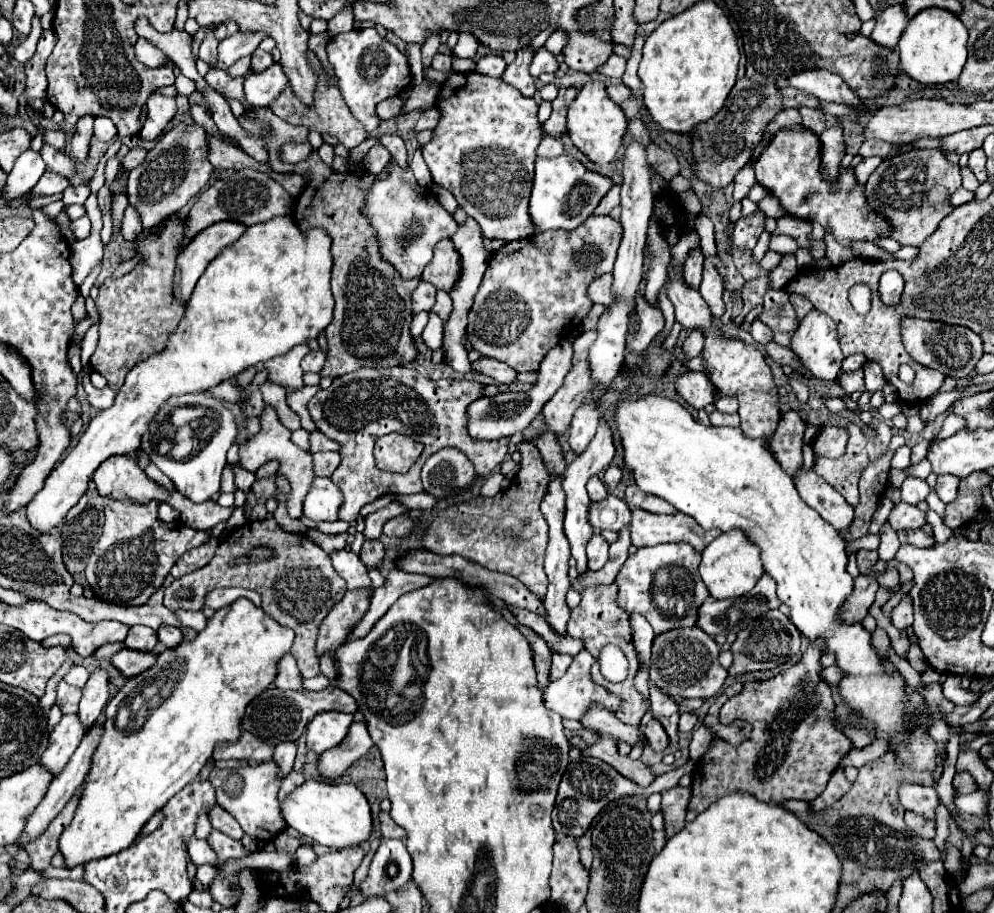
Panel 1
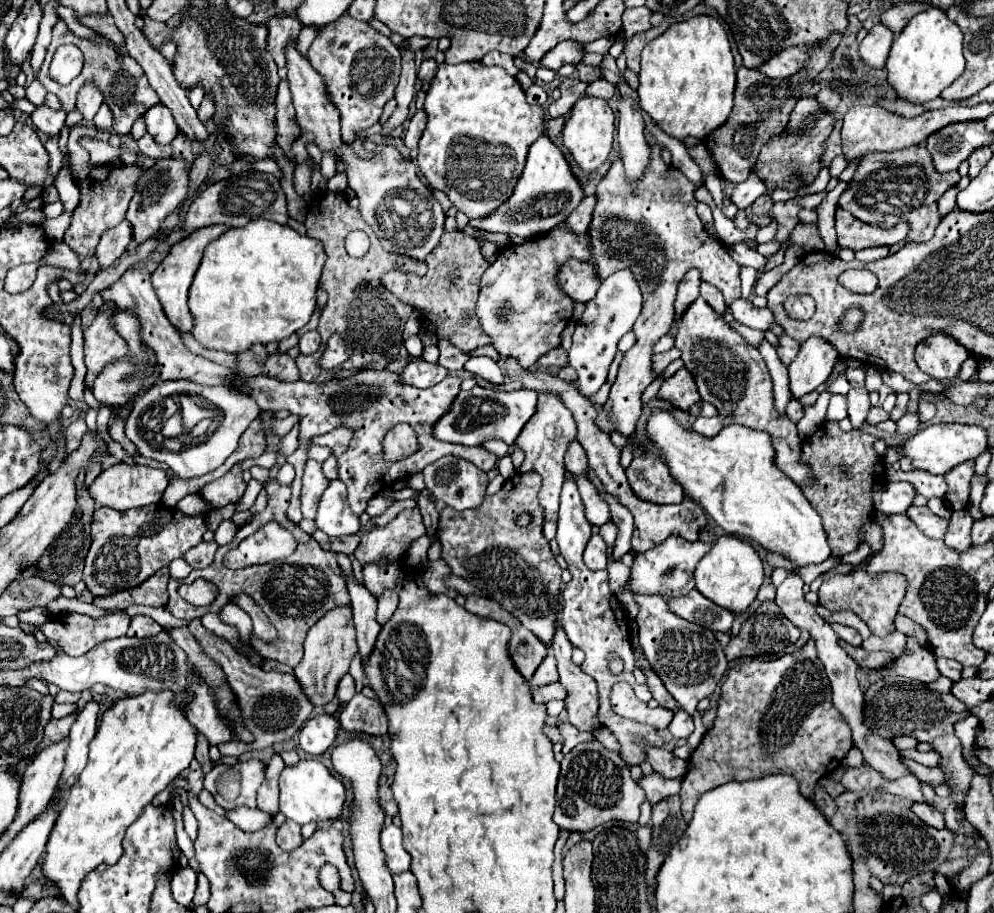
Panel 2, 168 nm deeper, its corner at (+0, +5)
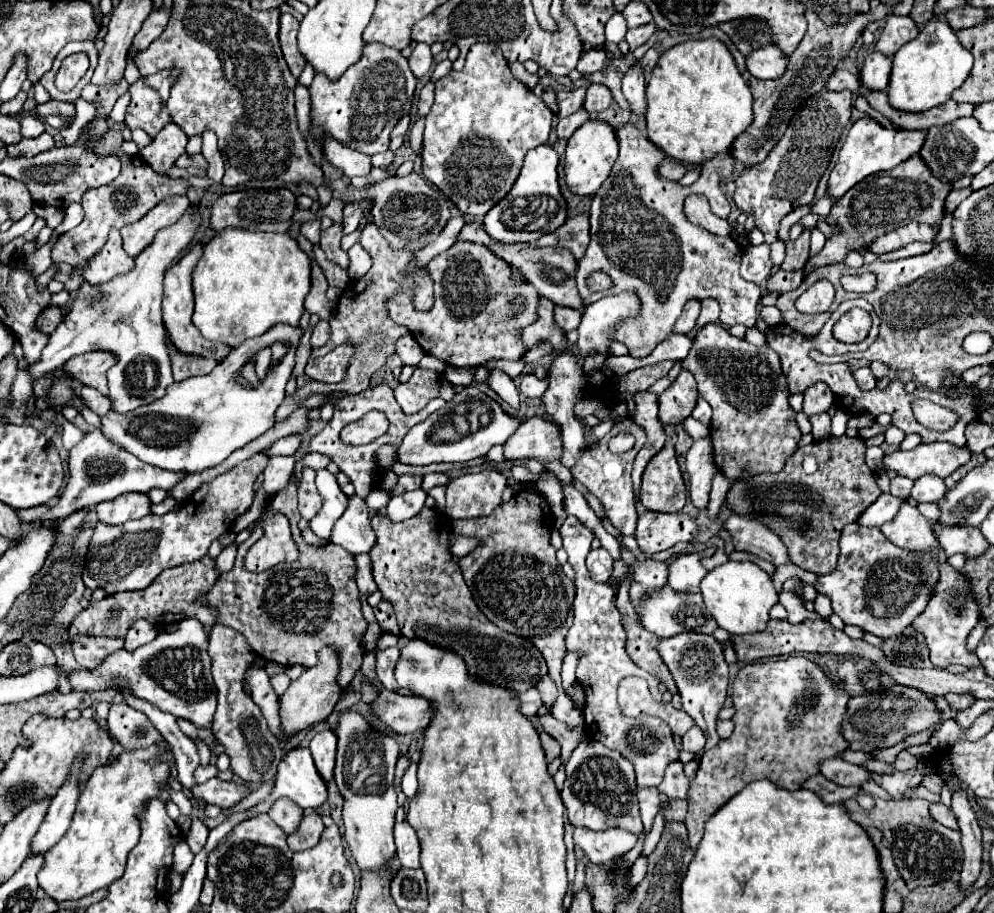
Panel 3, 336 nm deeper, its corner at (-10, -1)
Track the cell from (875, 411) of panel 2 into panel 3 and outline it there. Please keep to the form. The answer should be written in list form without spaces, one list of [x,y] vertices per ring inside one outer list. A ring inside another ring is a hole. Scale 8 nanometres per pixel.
[[[859,414],[857,416],[852,416],[848,422],[848,428],[854,428],[860,430],[865,427],[870,427],[876,422],[876,418],[869,416],[869,414]]]

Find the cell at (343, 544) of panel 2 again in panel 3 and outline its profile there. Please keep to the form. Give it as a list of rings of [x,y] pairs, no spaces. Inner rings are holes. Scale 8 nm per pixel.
[[[359,554],[355,556],[355,562],[357,562],[357,586],[359,586],[359,592],[361,596],[369,596],[377,590],[375,582],[373,582],[373,576],[371,576],[371,560],[367,554]]]

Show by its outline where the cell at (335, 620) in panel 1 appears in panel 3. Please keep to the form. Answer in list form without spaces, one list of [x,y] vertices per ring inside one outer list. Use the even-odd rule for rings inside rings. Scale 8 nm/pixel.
[[[323,648],[319,652],[319,664],[305,670],[297,680],[291,682],[291,686],[285,690],[285,694],[279,696],[279,718],[281,718],[281,728],[283,728],[283,734],[277,736],[279,740],[287,742],[297,732],[301,732],[317,722],[323,722],[331,716],[331,712],[341,696],[341,688],[337,686],[337,674],[339,674],[337,652],[331,648]]]

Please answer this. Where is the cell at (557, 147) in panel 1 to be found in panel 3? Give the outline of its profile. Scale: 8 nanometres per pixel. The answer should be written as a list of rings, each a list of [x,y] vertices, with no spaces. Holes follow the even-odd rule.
[[[579,110],[579,112],[575,112],[575,114],[571,114],[571,116],[567,116],[567,118],[561,118],[559,122],[557,122],[557,136],[559,138],[571,138],[571,134],[583,124],[583,122],[587,122],[589,120],[589,112],[587,110]]]

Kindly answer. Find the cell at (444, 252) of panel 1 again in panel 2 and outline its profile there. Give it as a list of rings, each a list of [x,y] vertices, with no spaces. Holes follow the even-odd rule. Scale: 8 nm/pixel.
[[[463,230],[445,232],[439,244],[425,260],[427,274],[423,278],[403,274],[403,272],[389,272],[383,276],[381,284],[391,290],[399,300],[415,306],[421,312],[423,324],[429,322],[437,328],[437,336],[451,340],[459,350],[471,352],[479,346],[491,344],[489,336],[481,330],[475,318],[475,302],[479,296],[479,278],[487,270],[489,262],[481,256],[479,244],[475,238],[465,234]]]

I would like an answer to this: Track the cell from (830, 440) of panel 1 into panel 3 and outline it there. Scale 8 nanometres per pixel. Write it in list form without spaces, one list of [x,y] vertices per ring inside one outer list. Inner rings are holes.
[[[827,438],[799,448],[779,474],[753,474],[735,480],[727,492],[727,506],[739,516],[763,520],[779,534],[791,554],[791,562],[815,574],[835,570],[841,528],[879,498],[881,490],[865,464],[865,442],[861,438]],[[773,516],[783,520],[775,522]],[[805,528],[805,530],[801,530]]]

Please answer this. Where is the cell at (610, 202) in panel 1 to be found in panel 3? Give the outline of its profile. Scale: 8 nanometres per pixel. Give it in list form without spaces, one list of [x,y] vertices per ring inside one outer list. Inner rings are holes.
[[[579,214],[575,218],[565,220],[559,230],[545,234],[535,242],[535,246],[563,246],[573,252],[575,260],[579,262],[589,246],[589,214]]]

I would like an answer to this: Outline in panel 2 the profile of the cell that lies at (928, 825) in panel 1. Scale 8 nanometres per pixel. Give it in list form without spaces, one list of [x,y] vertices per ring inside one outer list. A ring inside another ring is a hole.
[[[913,804],[913,812],[929,826],[933,828],[945,828],[945,820],[943,820],[943,814],[931,806],[931,804]]]

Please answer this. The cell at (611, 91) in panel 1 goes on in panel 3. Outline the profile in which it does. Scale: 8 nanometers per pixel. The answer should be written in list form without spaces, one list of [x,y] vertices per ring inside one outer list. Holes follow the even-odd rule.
[[[589,84],[587,94],[585,94],[583,108],[587,112],[591,112],[591,114],[597,114],[597,112],[603,112],[605,108],[609,108],[611,102],[613,102],[613,96],[611,96],[611,90],[607,86]]]

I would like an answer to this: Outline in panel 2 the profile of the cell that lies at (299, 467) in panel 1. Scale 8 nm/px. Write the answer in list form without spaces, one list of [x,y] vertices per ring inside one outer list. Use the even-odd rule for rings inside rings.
[[[315,460],[305,462],[305,474],[303,474],[303,490],[301,490],[301,512],[303,518],[315,518],[317,502],[323,490],[327,488],[327,478],[321,472],[321,464]]]

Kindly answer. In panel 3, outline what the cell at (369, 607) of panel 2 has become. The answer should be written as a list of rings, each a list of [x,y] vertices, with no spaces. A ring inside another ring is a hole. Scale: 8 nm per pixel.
[[[399,646],[377,652],[377,676],[379,676],[381,684],[393,692],[399,690],[399,684],[395,682],[395,676],[393,676],[397,662],[399,662]]]

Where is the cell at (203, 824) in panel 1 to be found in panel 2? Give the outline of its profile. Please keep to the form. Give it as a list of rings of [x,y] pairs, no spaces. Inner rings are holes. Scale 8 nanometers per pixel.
[[[193,759],[189,766],[189,774],[187,778],[192,794],[194,794],[196,798],[198,798],[199,792],[204,788],[202,782],[204,774],[202,772],[201,765],[195,759]]]

